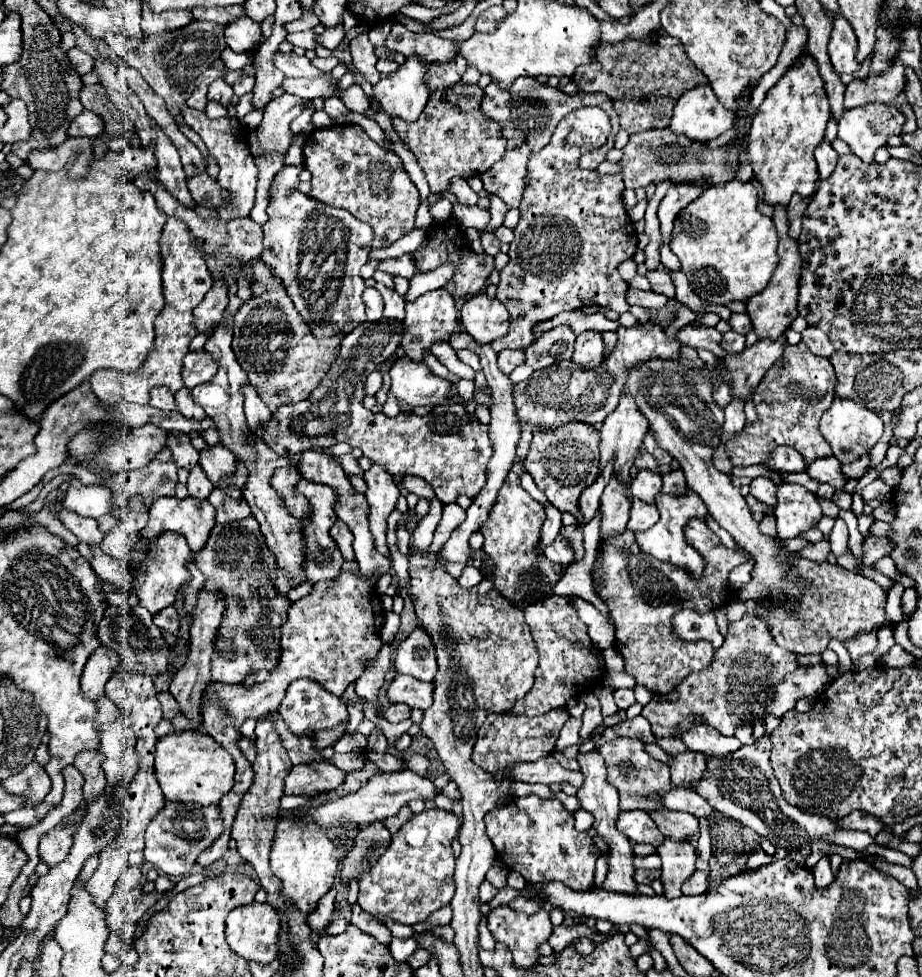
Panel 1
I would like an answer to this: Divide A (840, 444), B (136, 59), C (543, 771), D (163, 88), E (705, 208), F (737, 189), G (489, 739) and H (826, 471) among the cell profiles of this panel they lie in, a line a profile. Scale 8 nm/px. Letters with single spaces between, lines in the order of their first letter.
A
B D
C
E F
G
H

